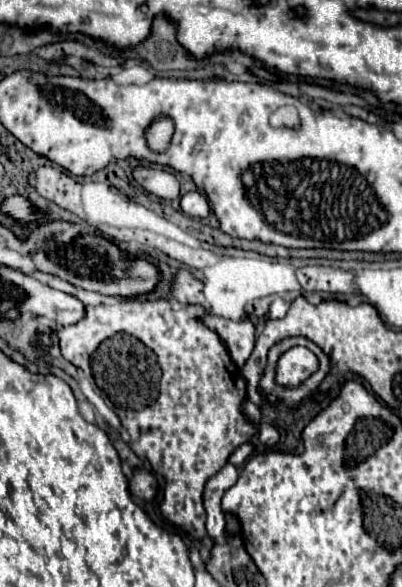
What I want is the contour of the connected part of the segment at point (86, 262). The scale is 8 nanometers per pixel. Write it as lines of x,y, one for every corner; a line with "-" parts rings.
63,235
47,239
43,247
35,253
31,253
31,259
35,267
43,273
55,275
75,287
95,291
99,295
107,297
139,297
151,293
159,281
161,273
159,267
143,257
129,257
129,253
121,251
117,243
109,241
103,235
77,235
73,239
61,241

